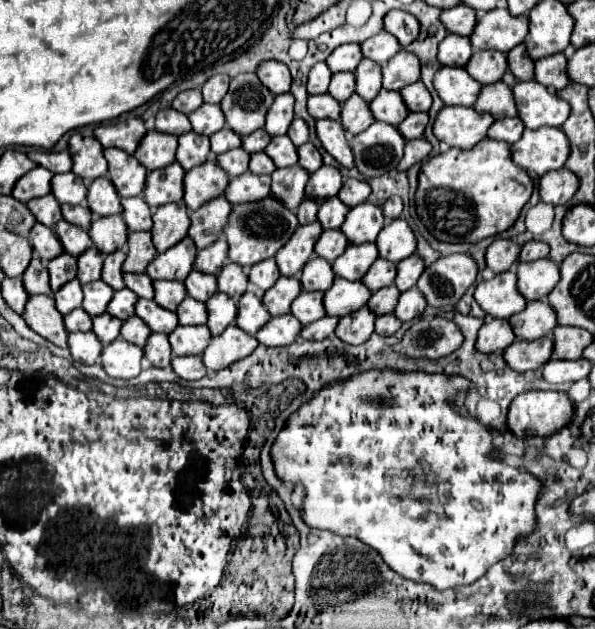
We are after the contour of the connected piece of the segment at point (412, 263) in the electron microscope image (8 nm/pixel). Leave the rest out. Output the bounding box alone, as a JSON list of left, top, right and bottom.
[394,254,426,292]

